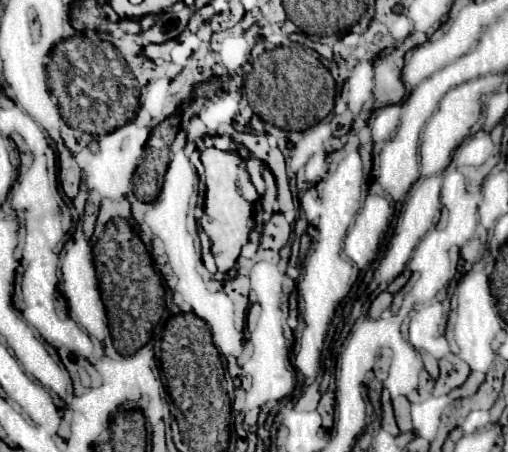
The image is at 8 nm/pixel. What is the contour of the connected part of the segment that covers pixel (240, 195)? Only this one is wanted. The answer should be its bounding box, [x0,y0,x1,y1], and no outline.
[200,147,258,273]

